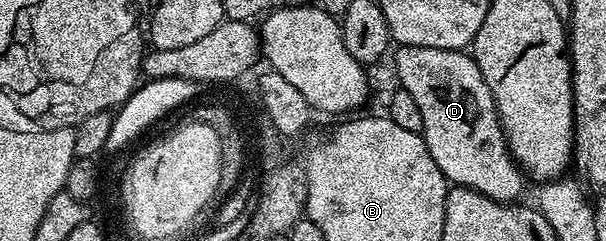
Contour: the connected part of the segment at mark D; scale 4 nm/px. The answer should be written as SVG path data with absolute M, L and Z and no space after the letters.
M399 45L394 53L398 84L417 102L423 139L443 176L452 186L472 189L494 201L518 202L525 173L507 148L495 100L475 58L467 51L412 45Z

